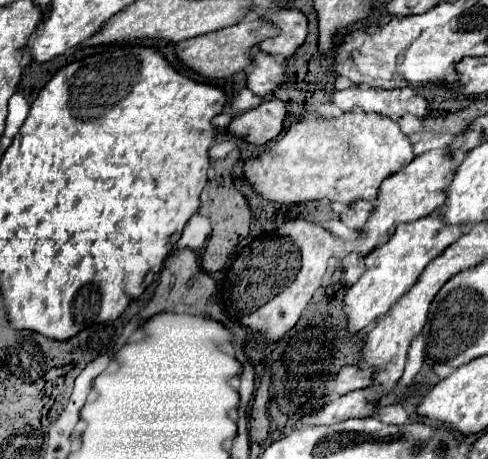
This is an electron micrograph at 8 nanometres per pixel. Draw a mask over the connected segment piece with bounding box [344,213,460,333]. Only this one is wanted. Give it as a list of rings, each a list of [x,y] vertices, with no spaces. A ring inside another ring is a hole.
[[[428,215],[420,221],[412,221],[408,225],[398,225],[392,239],[374,249],[368,257],[364,257],[366,271],[358,279],[356,285],[352,285],[344,295],[344,313],[346,313],[346,331],[358,333],[360,329],[368,327],[372,321],[388,313],[388,309],[404,295],[408,289],[416,283],[418,275],[424,271],[424,267],[436,259],[448,245],[452,245],[460,237],[460,229],[446,227],[440,221],[440,215]]]

